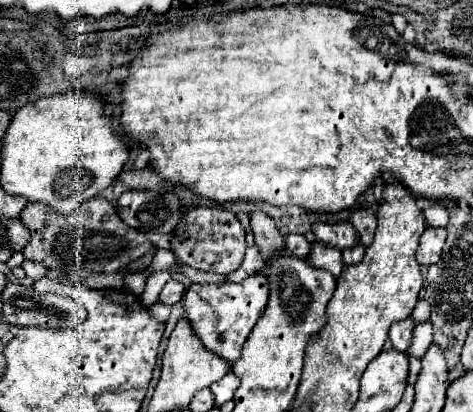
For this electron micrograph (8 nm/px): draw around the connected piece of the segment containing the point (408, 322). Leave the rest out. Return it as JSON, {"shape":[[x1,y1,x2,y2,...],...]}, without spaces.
{"shape":[[407,317,405,321,397,321,391,325,389,329,389,339,393,341,393,347,397,351,407,351,411,341,413,341,413,329,415,329,415,321,411,317]]}

